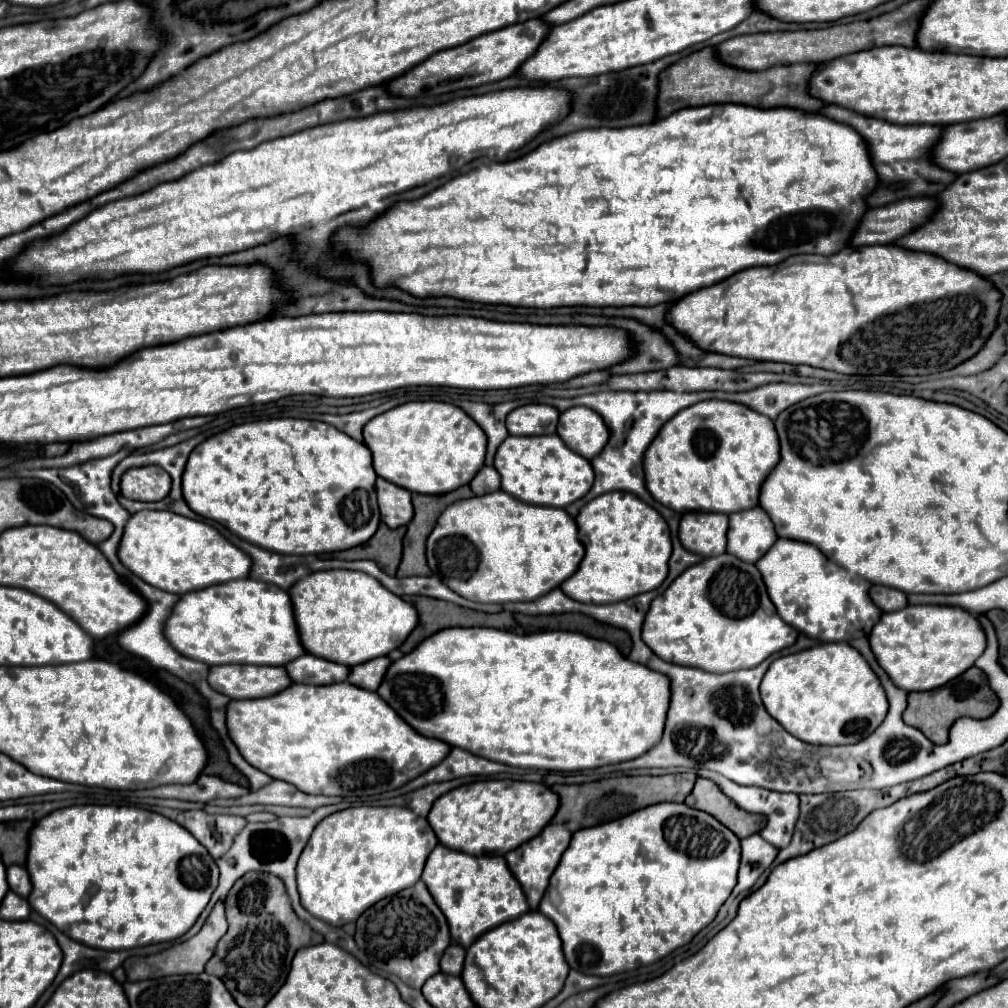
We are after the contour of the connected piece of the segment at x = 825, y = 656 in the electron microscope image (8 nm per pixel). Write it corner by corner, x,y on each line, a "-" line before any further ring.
848,642
818,644
798,654
776,658
770,664
768,672
764,674
764,680
760,684
760,694
768,714
776,718
792,736
810,744
828,744
828,746
856,744
864,740
868,734
872,734
888,712
888,698
878,676
874,674
866,658

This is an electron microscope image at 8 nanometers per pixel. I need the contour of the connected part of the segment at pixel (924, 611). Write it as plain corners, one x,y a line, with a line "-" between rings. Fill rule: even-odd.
918,604
884,614
870,632
870,646
898,688
922,692
940,688
974,666
986,648
986,632
966,608

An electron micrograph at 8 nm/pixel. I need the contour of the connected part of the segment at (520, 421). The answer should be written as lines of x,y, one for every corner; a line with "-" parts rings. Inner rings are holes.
528,404
512,410
506,418
506,428
510,434
556,434
560,412
546,404

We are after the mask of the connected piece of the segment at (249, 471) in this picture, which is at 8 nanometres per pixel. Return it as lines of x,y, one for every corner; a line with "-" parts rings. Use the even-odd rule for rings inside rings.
278,418
278,420
262,420
262,422
248,422
248,424
232,426
230,430
220,432
216,436
210,436
202,444
198,444
188,458
184,478
182,478
182,492
184,492
184,500
188,502
188,506
196,514
210,518
218,524
224,524
232,534
240,536
242,540
252,542
260,548
268,548
272,552
284,552
284,554
298,552
298,554
304,556
304,554
324,554
324,552
348,550
348,548
360,546
368,538
372,538
372,534
376,532
376,528
380,524
380,512
378,512
378,504
376,504
374,482
376,482
376,472
372,468
372,456
370,456
370,450
368,450
366,444
352,440
348,434
344,434
338,428
332,428
330,424
324,424
324,422

